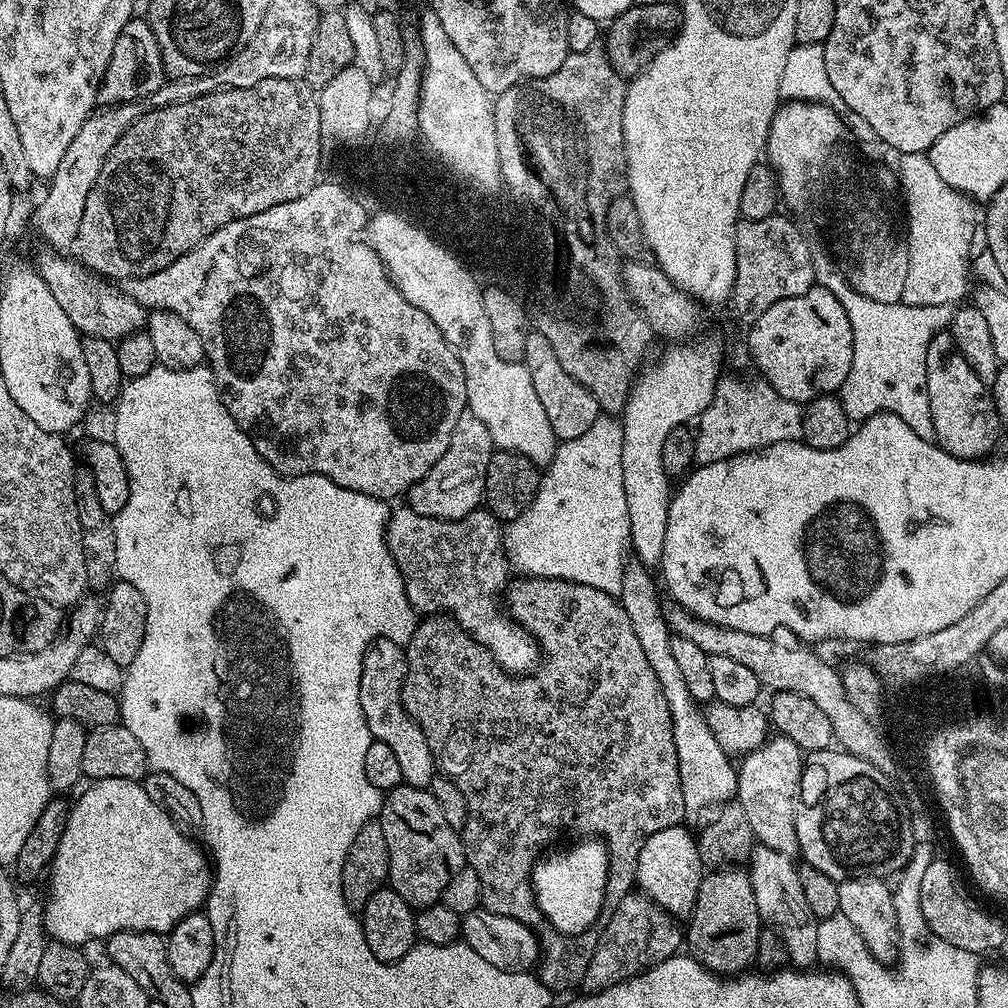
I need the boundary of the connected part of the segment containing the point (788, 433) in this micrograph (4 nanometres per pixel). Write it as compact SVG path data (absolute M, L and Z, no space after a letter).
M725 375L716 385L715 396L710 406L698 418L700 429L695 429L696 459L697 465L728 460L731 456L737 456L739 452L767 448L770 444L780 444L784 440L796 440L801 435L803 407L792 399L782 398L768 380L755 378L756 380L742 380L736 376Z

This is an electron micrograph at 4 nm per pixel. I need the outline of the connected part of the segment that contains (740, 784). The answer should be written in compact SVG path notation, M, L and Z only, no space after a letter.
M779 734L764 741L761 748L754 749L739 761L736 774L735 799L746 810L756 844L770 846L793 858L800 856L798 830L796 829L797 797L800 795L800 779L806 756L790 738Z

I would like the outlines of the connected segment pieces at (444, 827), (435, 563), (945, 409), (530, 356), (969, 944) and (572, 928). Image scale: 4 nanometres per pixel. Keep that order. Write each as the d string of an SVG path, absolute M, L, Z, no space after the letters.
M406 783L392 789L383 797L378 822L388 847L387 883L413 910L441 903L450 878L466 866L466 861L461 833L447 824L431 791Z
M401 506L389 515L384 540L404 579L406 598L416 613L425 617L447 614L461 628L471 632L472 637L496 659L498 666L509 674L531 673L541 663L538 642L502 607L502 597L510 583L510 565L504 550L501 521L491 512L477 510L457 520L439 520L426 518L410 507Z
M941 330L929 349L926 350L926 386L929 387L930 418L933 419L933 432L935 443L945 448L952 456L959 460L984 460L989 455L988 451L996 444L996 439L1002 435L1000 419L992 401L989 385L978 378L978 374L966 362L966 358L958 350L951 331Z
M529 331L526 338L526 350L522 363L530 372L531 381L534 382L535 393L542 402L550 426L554 430L557 441L563 442L570 438L578 438L590 430L597 416L601 415L599 402L594 398L592 389L580 384L559 362L554 346L542 334Z
M931 859L919 886L920 905L923 917L931 932L938 934L950 946L958 946L967 952L985 954L1004 944L1004 928L988 912L983 912L956 881L956 872L944 860Z
M584 838L579 844L580 848L570 849L565 856L556 852L553 856L537 859L532 870L532 891L536 894L539 915L543 919L545 916L557 928L555 931L559 935L569 938L589 931L593 927L591 924L601 919L606 908L608 846L600 838Z

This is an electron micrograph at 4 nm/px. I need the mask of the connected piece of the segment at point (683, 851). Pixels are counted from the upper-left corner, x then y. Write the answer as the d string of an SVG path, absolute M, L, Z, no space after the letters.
M684 826L658 830L658 834L650 834L650 838L646 838L646 842L636 859L638 862L636 883L639 891L651 898L659 908L677 918L687 918L692 915L694 902L698 898L698 886L706 875L705 865L700 863L700 851L696 848L696 841L697 837L693 833L691 836L684 829Z

